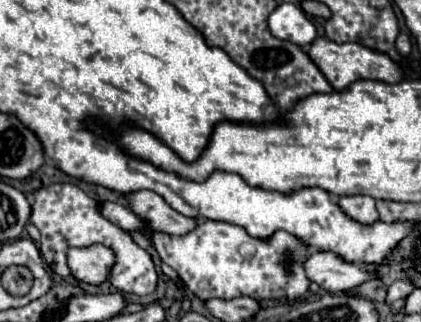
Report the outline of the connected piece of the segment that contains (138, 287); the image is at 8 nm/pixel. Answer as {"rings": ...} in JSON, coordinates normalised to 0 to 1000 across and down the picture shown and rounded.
{"rings":[[[126,568],[112,581],[97,581],[83,593],[83,630],[74,661],[74,693],[97,717],[97,792],[107,817],[145,860],[164,860],[164,823],[159,823],[159,780],[164,767],[216,767],[226,755],[240,755],[259,767],[273,786],[273,817],[259,842],[259,879],[311,916],[354,916],[373,898],[373,842],[359,792],[335,773],[316,736],[254,686],[240,668],[240,630],[202,606],[183,575],[169,568]]]}

